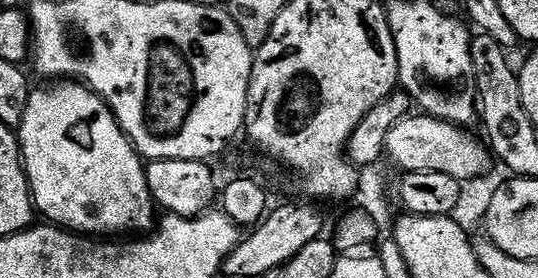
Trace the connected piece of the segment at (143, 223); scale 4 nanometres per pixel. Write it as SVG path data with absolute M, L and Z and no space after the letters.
M58 79L30 89L25 111L16 127L23 169L36 211L50 223L87 236L117 236L119 232L143 234L154 227L155 201L148 191L146 167L128 140L108 104L86 83Z

